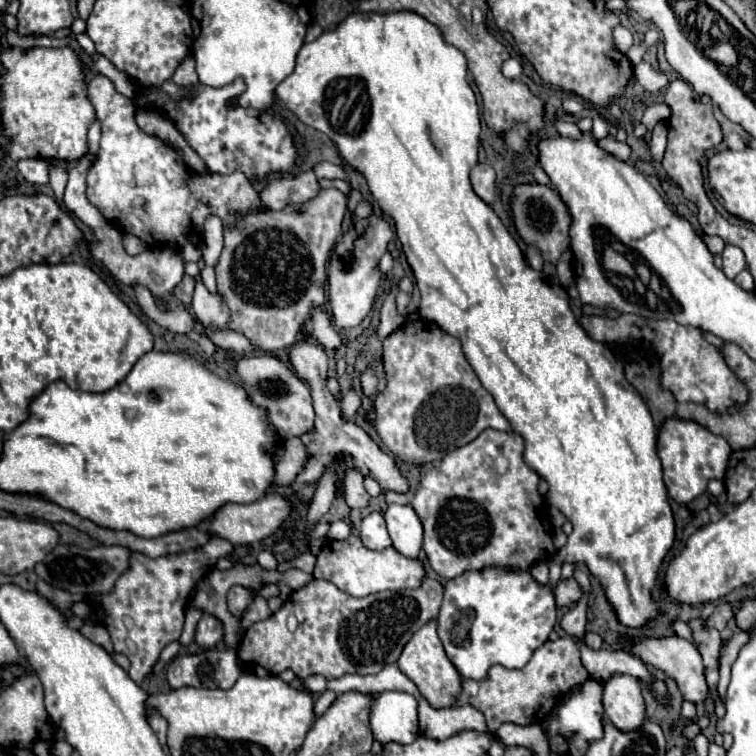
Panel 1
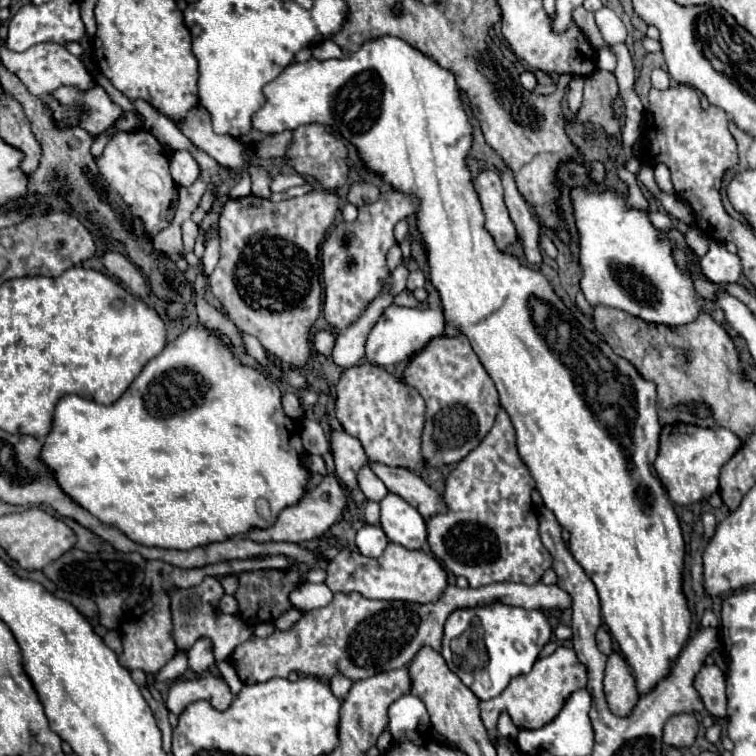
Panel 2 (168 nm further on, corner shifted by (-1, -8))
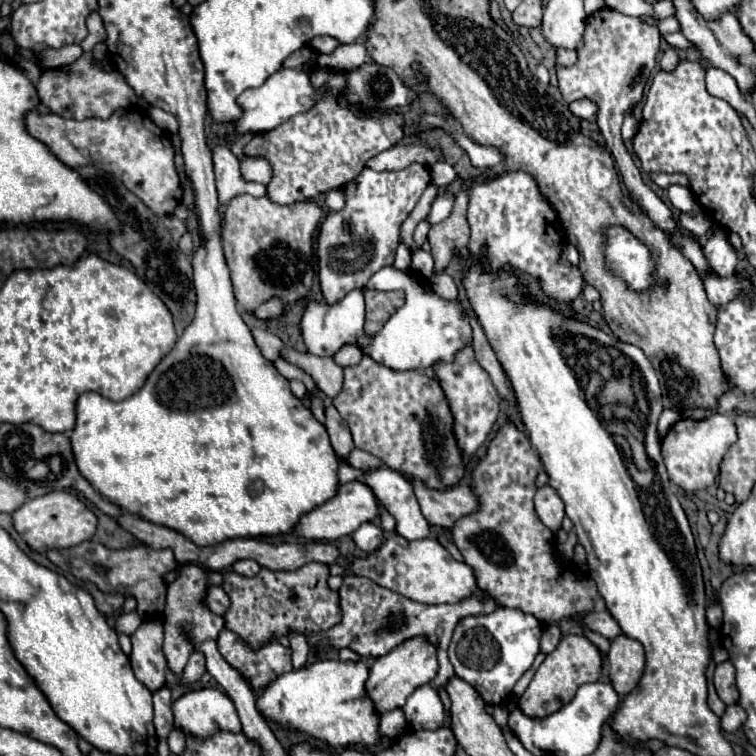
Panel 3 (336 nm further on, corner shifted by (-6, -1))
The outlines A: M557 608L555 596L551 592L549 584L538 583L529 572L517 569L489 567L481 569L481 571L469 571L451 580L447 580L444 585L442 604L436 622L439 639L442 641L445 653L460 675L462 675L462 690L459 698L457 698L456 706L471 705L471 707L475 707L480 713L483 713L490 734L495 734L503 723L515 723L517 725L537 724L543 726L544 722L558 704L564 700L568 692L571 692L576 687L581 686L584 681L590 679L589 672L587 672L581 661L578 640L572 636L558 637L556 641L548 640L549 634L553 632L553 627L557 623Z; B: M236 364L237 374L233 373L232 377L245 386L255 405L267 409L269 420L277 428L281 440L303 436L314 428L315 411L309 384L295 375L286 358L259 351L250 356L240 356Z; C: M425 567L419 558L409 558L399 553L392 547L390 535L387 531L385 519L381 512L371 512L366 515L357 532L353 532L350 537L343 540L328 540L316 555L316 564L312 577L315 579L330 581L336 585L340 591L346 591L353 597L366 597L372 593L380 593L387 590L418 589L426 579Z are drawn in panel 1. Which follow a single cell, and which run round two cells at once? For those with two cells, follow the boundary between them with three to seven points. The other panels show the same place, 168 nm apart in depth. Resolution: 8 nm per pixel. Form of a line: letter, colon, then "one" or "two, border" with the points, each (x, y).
A: two, border (548, 640), (519, 668), (507, 668), (496, 663), (482, 680), (462, 678)
B: one
C: two, border (356, 532), (360, 540), (371, 549), (380, 550), (389, 545), (391, 546)

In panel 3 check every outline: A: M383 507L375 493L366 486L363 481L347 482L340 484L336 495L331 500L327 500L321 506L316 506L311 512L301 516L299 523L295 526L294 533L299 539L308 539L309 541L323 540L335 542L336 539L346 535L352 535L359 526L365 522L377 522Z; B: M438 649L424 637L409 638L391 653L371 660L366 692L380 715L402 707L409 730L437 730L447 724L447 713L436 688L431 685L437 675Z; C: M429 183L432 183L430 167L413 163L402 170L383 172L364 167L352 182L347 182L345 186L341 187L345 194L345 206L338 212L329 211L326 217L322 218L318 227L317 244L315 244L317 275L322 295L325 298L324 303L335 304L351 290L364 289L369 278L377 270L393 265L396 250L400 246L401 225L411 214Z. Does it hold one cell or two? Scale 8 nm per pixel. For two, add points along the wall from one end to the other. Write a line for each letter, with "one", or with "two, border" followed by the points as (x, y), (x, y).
A: one
B: two, border (430, 684), (427, 682), (419, 685), (406, 698), (402, 706)
C: one

